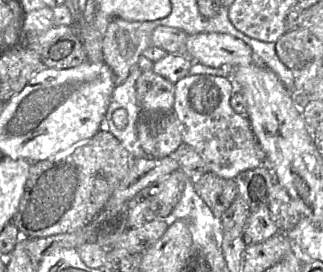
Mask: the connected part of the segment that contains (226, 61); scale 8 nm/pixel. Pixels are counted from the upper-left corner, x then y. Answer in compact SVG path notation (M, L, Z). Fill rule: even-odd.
M224 33L188 36L186 53L193 61L210 67L236 67L255 62L252 49L244 41Z

